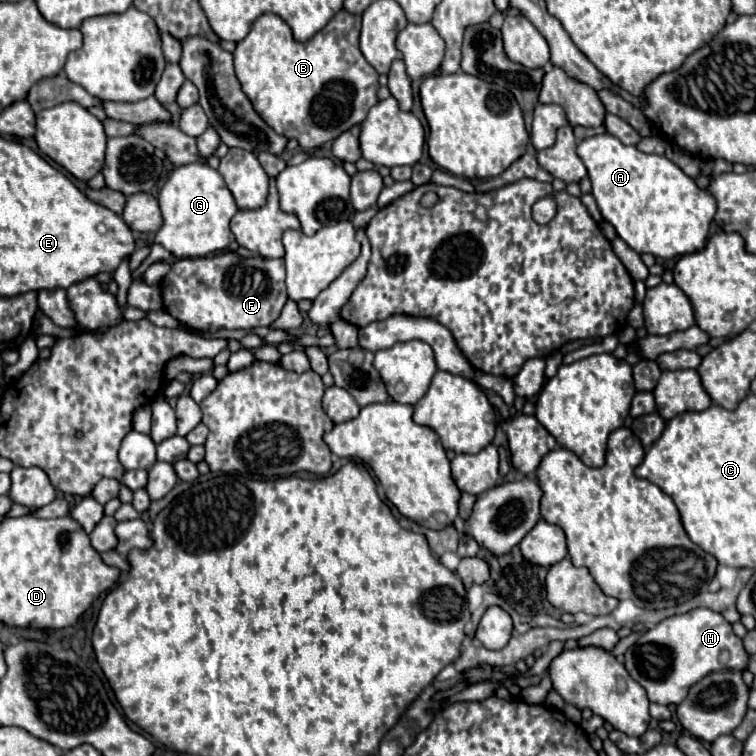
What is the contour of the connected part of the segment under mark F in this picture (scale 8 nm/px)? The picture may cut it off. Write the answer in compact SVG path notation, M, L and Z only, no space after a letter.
M236 253L178 259L160 285L162 309L202 331L268 327L288 301L284 277L284 259L244 259Z

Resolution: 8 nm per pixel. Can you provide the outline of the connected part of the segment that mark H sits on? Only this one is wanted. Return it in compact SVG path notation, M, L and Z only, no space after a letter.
M704 607L660 621L624 653L624 665L632 679L644 687L650 701L662 705L678 705L684 701L688 689L712 671L746 669L748 659L748 653L742 649L742 639L734 635L732 625L720 613Z

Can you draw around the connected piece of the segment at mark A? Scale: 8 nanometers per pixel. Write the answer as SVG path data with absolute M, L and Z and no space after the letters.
M608 133L586 137L578 143L576 153L588 169L592 195L602 217L636 253L672 259L700 251L706 245L716 201L708 191L698 189L694 179L668 157L642 153L634 145L624 145Z

